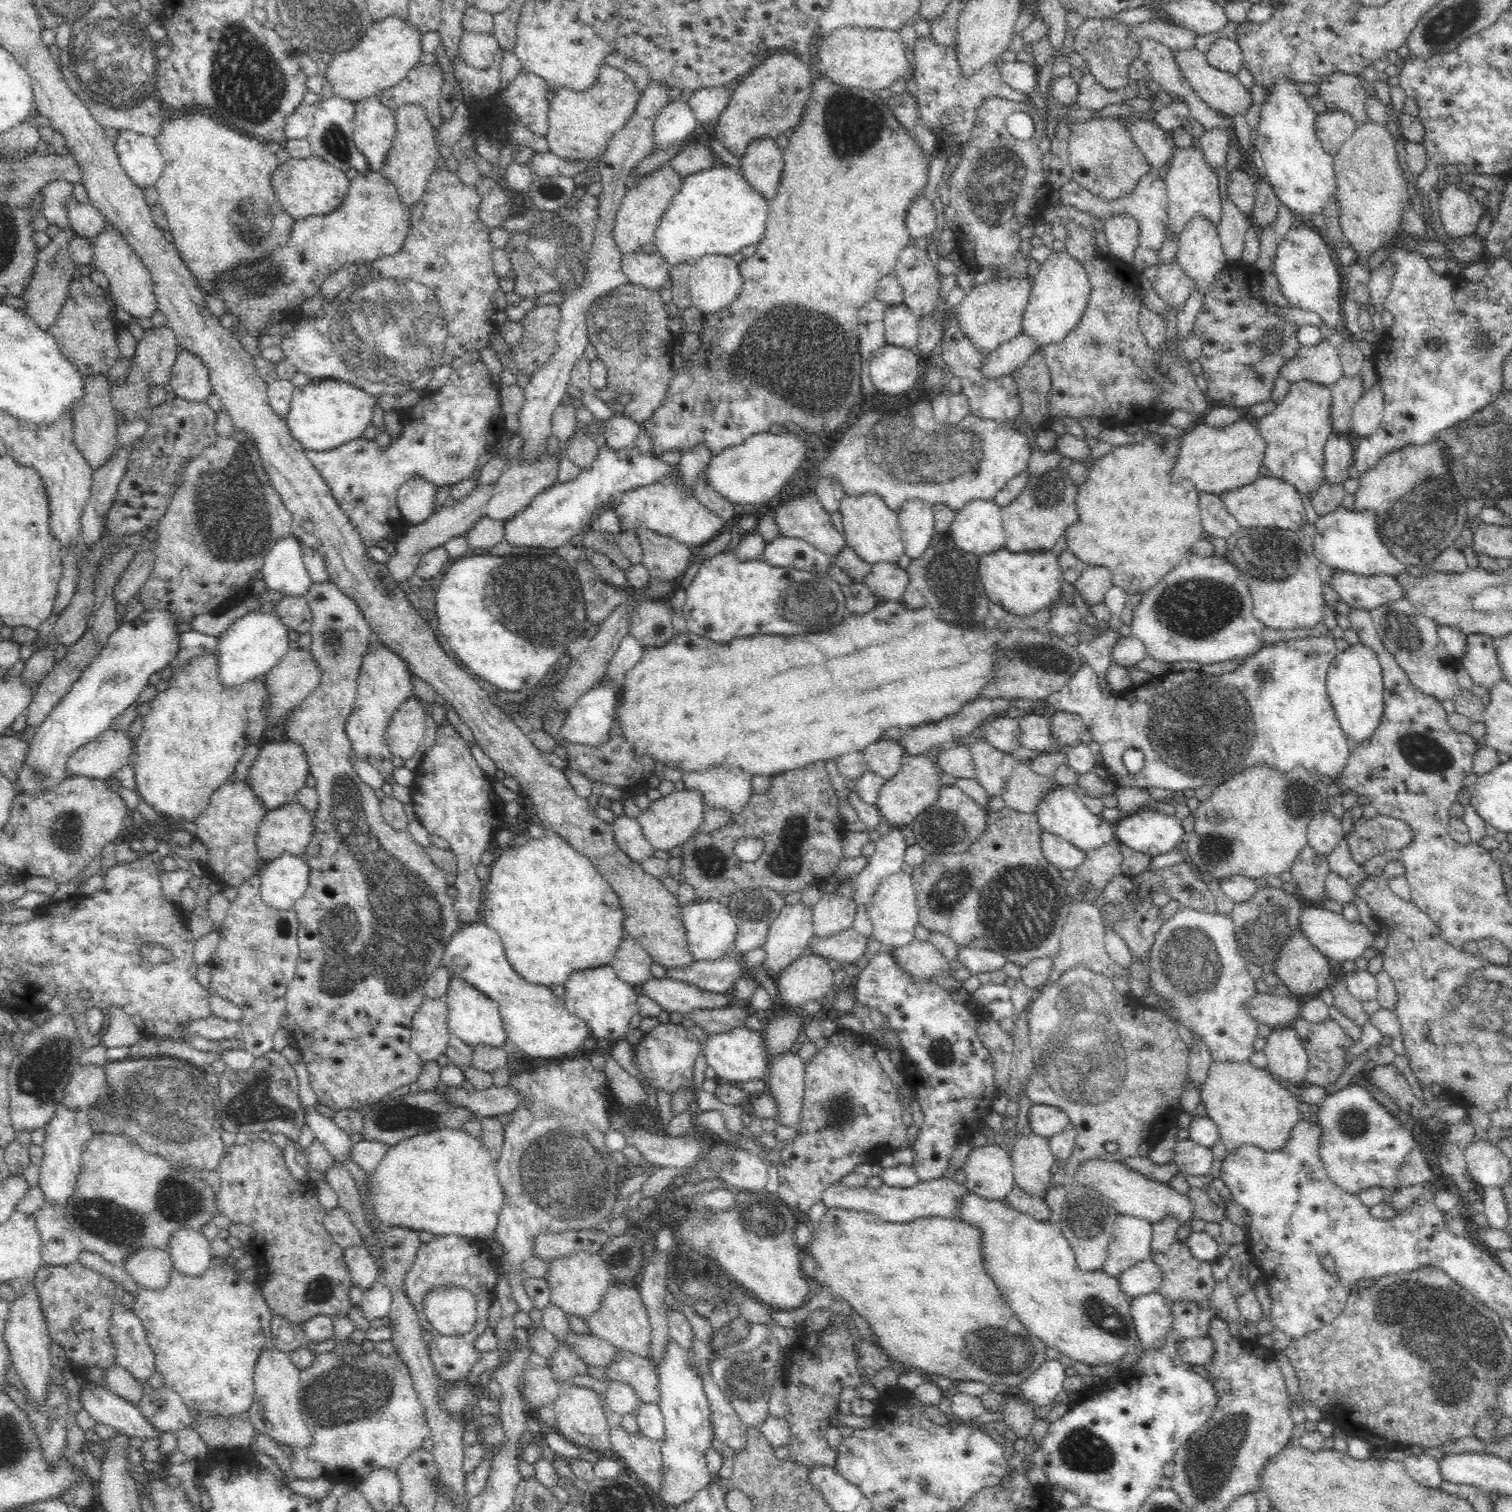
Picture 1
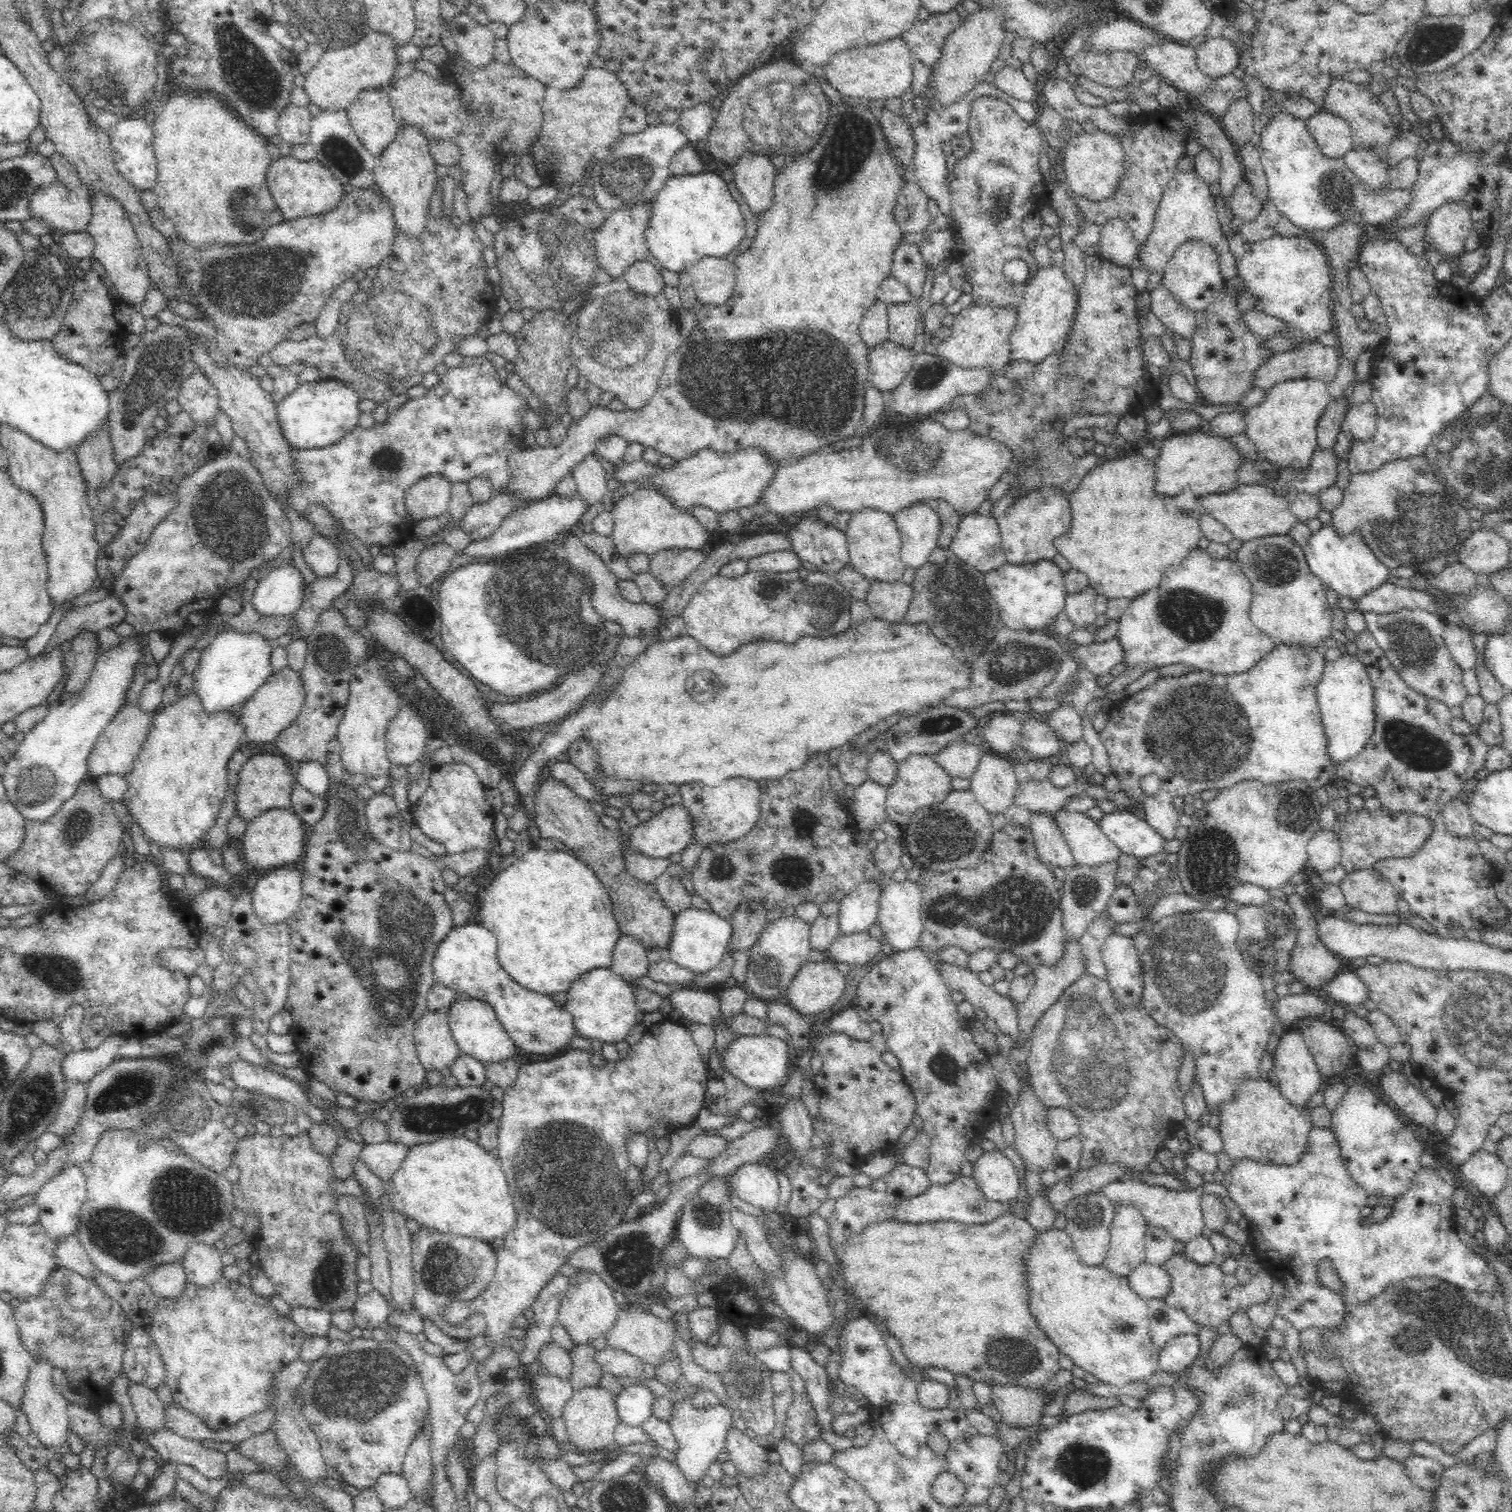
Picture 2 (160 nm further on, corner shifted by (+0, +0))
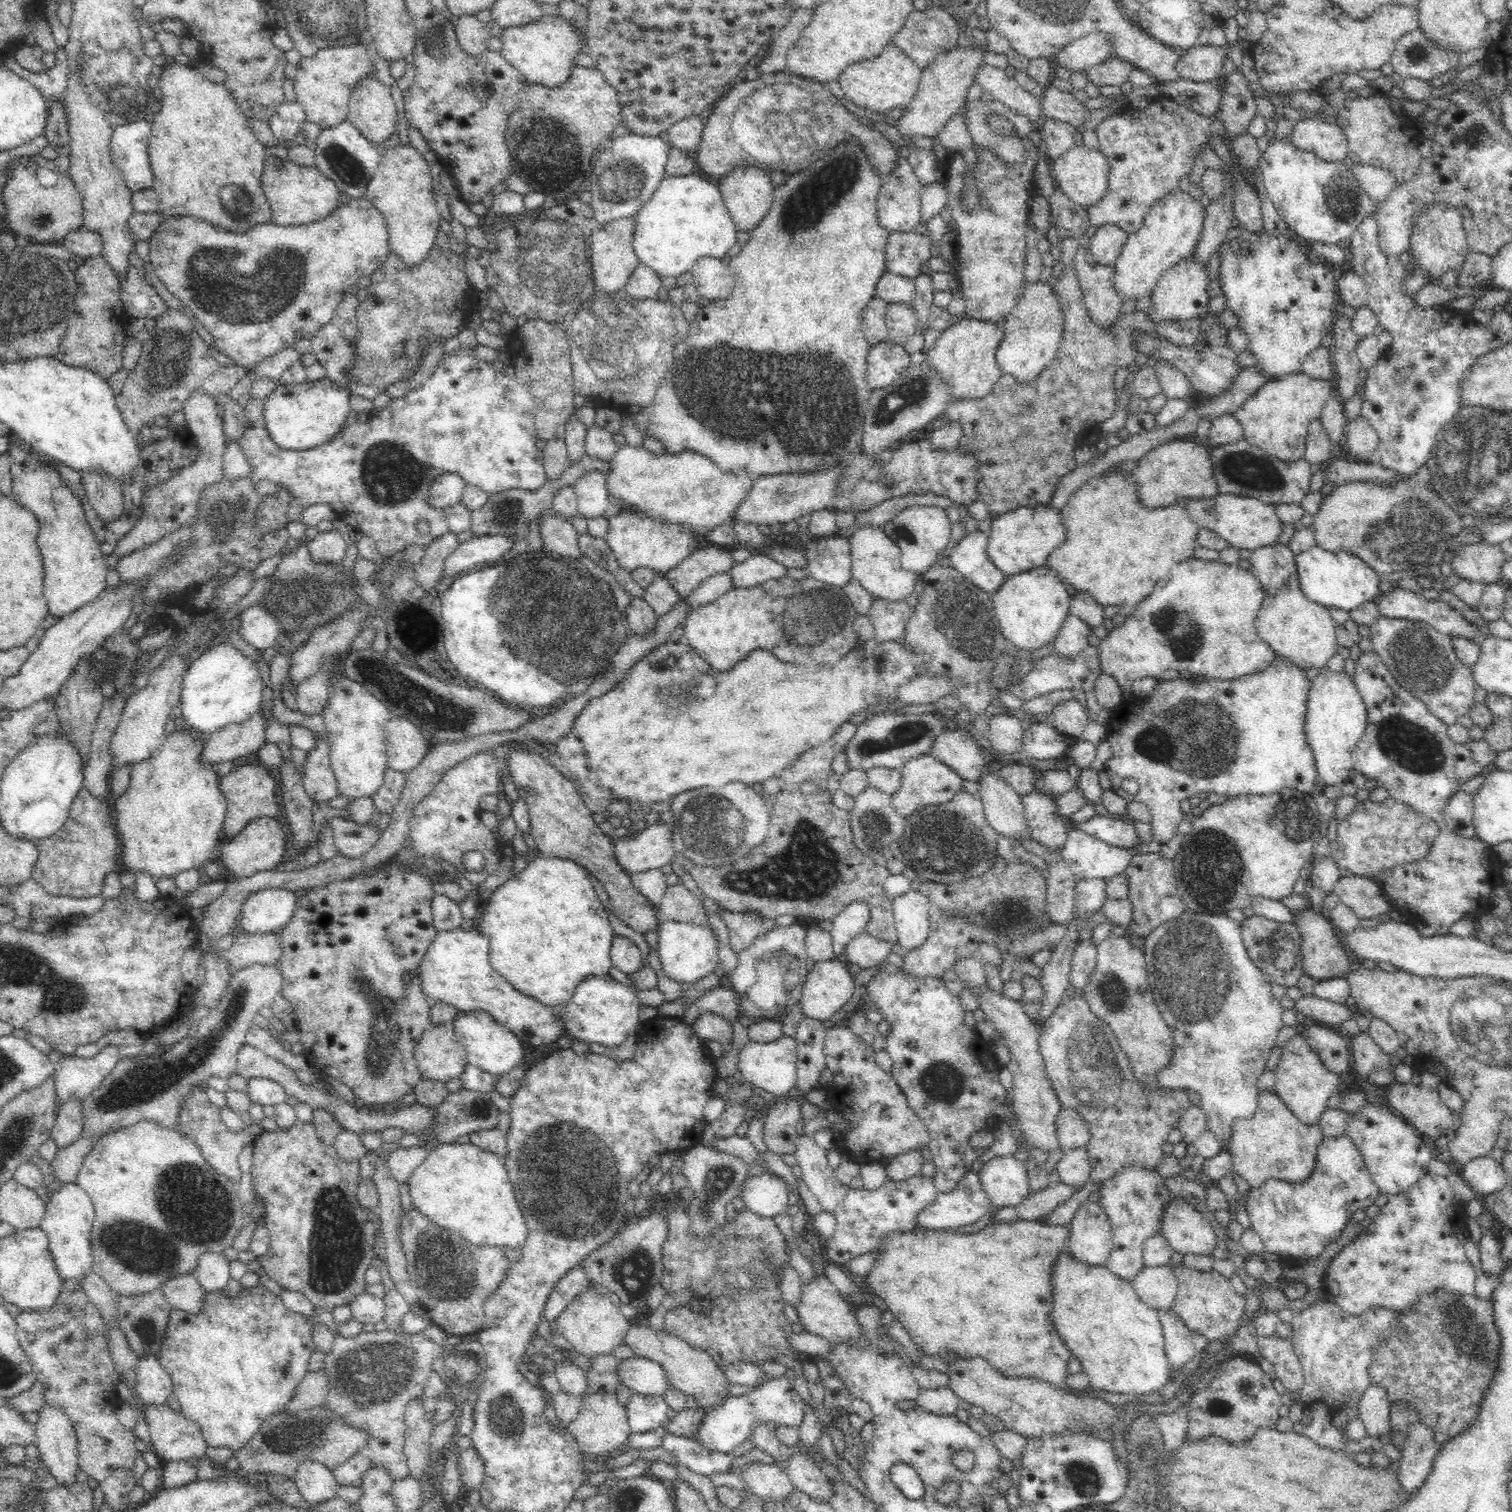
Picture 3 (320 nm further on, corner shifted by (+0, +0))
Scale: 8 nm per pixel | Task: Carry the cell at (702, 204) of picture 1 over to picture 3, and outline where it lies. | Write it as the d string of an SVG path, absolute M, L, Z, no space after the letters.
M694 174L664 177L653 195L639 208L635 218L632 246L639 264L649 266L660 277L684 275L700 257L722 259L728 254L728 250L737 244L738 230L730 219L719 186Z

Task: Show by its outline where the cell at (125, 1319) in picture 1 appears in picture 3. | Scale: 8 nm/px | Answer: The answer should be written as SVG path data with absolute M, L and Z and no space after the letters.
M151 1352L136 1358L135 1391L146 1405L167 1405L173 1395L173 1383L161 1362Z

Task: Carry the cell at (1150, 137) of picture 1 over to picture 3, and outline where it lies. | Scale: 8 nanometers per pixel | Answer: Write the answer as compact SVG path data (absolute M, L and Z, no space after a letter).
M1049 84L1043 92L1044 97L1040 99L1041 104L1041 116L1042 118L1053 118L1054 120L1061 120L1067 122L1074 127L1079 127L1084 123L1087 117L1089 117L1088 109L1084 103L1078 102L1073 94L1060 91L1056 86Z

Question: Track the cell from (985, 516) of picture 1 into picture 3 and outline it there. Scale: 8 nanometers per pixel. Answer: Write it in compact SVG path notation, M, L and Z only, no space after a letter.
M979 530L964 535L946 562L974 586L993 595L1004 584L1006 575L988 557L988 537Z

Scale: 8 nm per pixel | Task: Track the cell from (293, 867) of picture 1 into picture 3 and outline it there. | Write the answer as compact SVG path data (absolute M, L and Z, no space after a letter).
M266 888L245 898L238 924L253 934L278 932L292 919L299 893L285 888Z

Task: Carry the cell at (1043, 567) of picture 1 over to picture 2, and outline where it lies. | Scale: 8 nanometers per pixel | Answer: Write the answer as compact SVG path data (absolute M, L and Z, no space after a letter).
M1038 560L1022 565L1002 565L998 570L984 574L985 585L998 605L999 618L1010 630L1047 632L1056 616L1065 607L1063 572L1050 560Z

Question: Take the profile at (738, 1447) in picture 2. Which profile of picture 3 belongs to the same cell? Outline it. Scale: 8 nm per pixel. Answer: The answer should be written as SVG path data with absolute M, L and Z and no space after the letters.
M750 1463L740 1475L753 1496L772 1502L784 1502L788 1500L792 1492L792 1483L786 1471L776 1464Z

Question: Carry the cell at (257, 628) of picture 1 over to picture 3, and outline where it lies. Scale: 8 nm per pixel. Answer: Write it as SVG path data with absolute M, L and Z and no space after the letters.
M228 640L210 647L190 662L180 696L181 717L192 730L208 736L228 724L244 722L250 714L258 712L263 688L256 664Z

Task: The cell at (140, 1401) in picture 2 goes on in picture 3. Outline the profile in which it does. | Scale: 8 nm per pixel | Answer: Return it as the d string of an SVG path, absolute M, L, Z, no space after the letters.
M145 1404L146 1423L149 1427L151 1443L150 1450L166 1461L186 1460L193 1457L202 1457L205 1454L207 1443L200 1432L200 1428L181 1413L176 1413L167 1405L154 1406Z

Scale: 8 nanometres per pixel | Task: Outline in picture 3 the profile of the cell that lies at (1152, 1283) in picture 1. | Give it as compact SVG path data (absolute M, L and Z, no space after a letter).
M1169 1265L1143 1266L1131 1283L1135 1293L1150 1308L1172 1309L1178 1292L1178 1277Z

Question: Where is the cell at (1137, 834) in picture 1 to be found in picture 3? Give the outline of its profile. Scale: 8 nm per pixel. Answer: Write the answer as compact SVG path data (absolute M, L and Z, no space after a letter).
M1094 815L1090 820L1073 826L1112 847L1126 847L1135 851L1141 843L1135 831L1136 823L1124 819Z

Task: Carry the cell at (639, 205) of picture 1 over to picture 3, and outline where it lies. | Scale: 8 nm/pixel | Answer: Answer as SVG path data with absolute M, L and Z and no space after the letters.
M635 216L620 218L601 226L591 234L591 278L594 279L596 290L602 292L625 290L630 275L639 265L638 257L632 246L635 225Z

